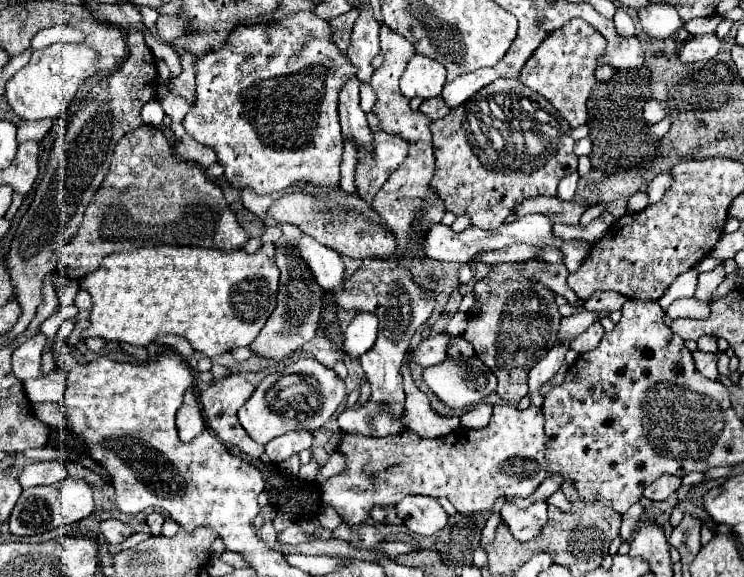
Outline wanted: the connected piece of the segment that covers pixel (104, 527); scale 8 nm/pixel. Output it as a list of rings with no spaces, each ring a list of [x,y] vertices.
[[[110,518],[110,520],[104,520],[100,524],[100,532],[108,544],[122,544],[134,530],[126,524],[122,524],[120,520]]]

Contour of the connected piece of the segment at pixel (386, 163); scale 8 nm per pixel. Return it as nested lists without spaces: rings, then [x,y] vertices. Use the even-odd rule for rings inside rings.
[[[386,132],[374,134],[374,152],[370,152],[362,164],[356,164],[356,188],[360,196],[366,196],[366,192],[374,196],[404,158],[406,142]]]

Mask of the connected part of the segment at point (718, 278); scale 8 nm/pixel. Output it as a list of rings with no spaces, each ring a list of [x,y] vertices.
[[[716,266],[714,270],[700,274],[700,278],[698,278],[698,290],[696,290],[694,298],[700,300],[700,302],[704,302],[704,304],[710,304],[712,294],[720,286],[720,282],[724,280],[724,276],[726,276],[726,272],[724,272],[722,266]]]

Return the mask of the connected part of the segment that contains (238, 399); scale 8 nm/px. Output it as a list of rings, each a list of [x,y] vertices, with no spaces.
[[[231,375],[218,383],[206,388],[202,394],[200,394],[200,402],[204,406],[204,414],[206,414],[206,422],[208,422],[208,428],[218,436],[218,440],[222,440],[224,444],[230,444],[230,446],[236,446],[242,454],[250,456],[250,458],[260,458],[260,454],[264,452],[264,446],[260,446],[258,442],[254,442],[246,430],[240,426],[238,418],[236,418],[236,412],[238,408],[242,408],[250,396],[254,392],[254,386],[248,382],[248,380],[231,380]]]

